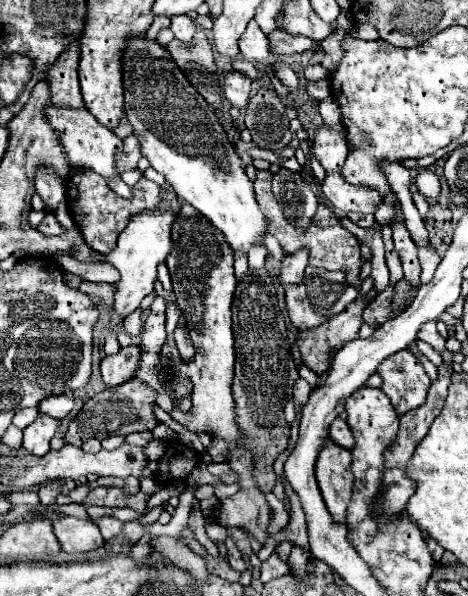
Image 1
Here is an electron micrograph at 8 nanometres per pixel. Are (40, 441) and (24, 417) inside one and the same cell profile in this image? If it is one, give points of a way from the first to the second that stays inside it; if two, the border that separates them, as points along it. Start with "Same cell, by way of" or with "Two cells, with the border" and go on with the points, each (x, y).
Two cells, with the border (23, 431), (24, 428), (27, 428), (30, 424), (32, 424), (32, 422), (34, 422), (34, 420), (36, 420), (39, 412)

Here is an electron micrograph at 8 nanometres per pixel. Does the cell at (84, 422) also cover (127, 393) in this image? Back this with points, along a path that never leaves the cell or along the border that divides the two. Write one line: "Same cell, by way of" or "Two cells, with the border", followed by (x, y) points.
Same cell, by way of (123, 405)

